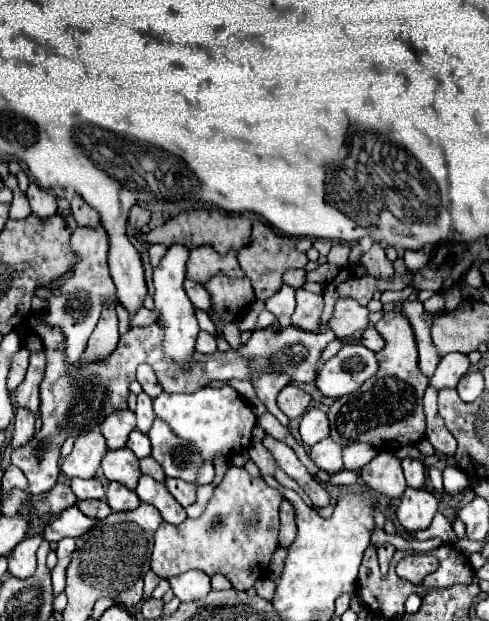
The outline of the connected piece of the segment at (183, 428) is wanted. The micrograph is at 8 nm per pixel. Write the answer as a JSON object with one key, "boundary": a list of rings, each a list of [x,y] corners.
{"boundary":[[[202,387],[190,395],[180,395],[180,393],[160,393],[156,399],[154,399],[154,411],[160,419],[164,419],[172,431],[176,431],[176,435],[180,435],[182,439],[188,439],[188,441],[194,441],[194,447],[196,451],[202,455],[204,459],[204,465],[200,467],[198,471],[198,483],[204,485],[204,483],[210,483],[214,479],[214,467],[212,467],[212,457],[216,453],[222,453],[226,457],[242,451],[242,447],[247,449],[252,444],[252,429],[256,423],[256,415],[252,413],[252,409],[248,407],[248,403],[242,399],[242,395],[238,391],[234,391],[232,387]]]}

